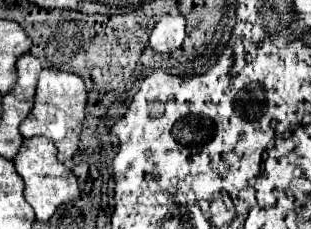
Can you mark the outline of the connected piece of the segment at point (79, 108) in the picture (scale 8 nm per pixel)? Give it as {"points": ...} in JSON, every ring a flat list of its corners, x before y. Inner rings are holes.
{"points":[[43,69,39,75,39,85,35,93,35,105,27,119,21,123,21,135,31,139,35,135,43,135,55,143,59,151,59,161,69,161,79,151,79,133,81,123,85,119,85,105,87,105,87,87,83,79,75,73]]}

